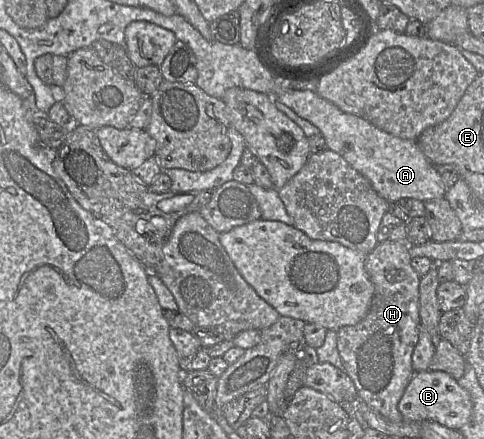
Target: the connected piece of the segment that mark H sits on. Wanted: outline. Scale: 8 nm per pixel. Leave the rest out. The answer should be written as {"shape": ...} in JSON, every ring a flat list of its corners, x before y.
{"shape":[[389,239,366,255,365,270,374,286,370,308,359,323,336,331,344,371,353,381,359,399,393,423,404,421,398,403,415,373,412,354,419,339,421,277,411,266,409,246]]}

